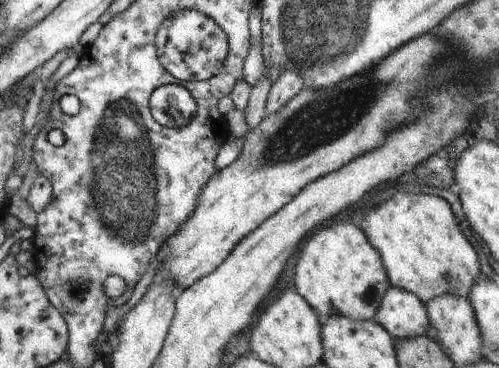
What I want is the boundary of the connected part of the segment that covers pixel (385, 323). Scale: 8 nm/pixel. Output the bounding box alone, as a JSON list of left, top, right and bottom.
[374,285,430,338]

